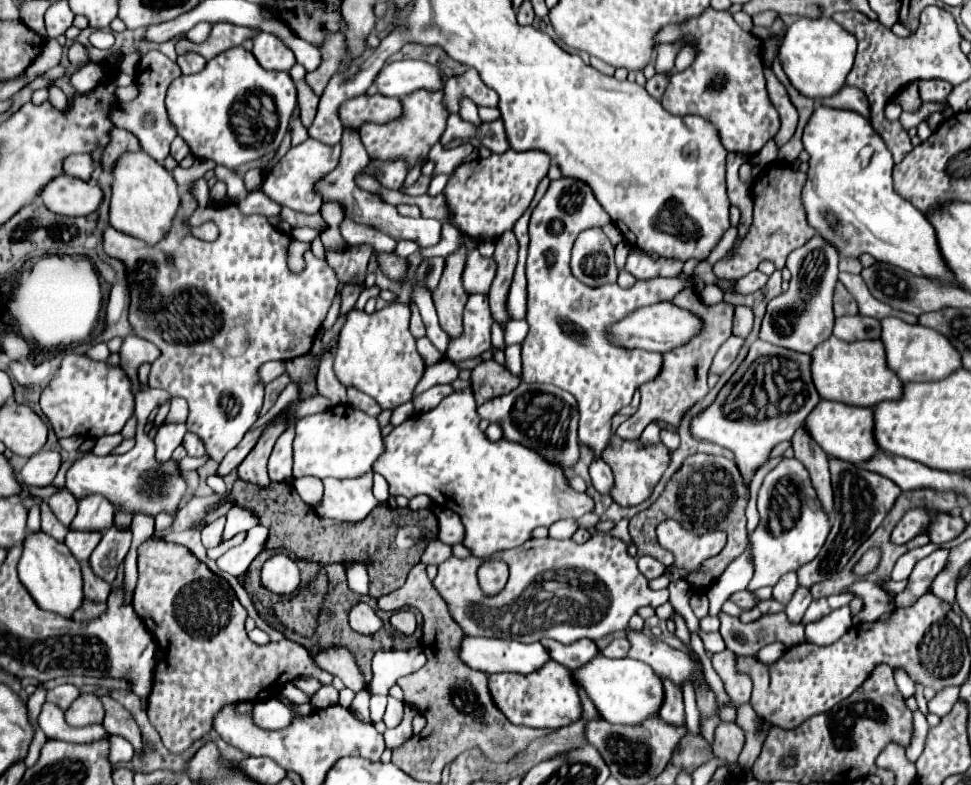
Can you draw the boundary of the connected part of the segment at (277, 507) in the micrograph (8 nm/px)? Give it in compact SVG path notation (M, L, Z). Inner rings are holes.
M238 479L226 497L238 507L252 511L258 517L258 525L268 527L266 549L288 549L298 559L318 563L322 577L328 577L322 565L358 561L366 563L370 573L370 597L378 599L390 591L396 591L408 577L408 571L420 561L420 555L428 541L438 535L438 521L430 509L410 511L380 503L370 511L370 517L358 523L322 521L310 505L306 505L290 483L270 483L266 489L258 489Z

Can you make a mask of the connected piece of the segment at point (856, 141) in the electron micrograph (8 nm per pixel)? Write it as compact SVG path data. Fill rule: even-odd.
M818 105L804 127L802 145L804 151L810 155L808 173L806 173L808 179L806 185L802 187L802 205L806 209L806 221L810 221L810 227L816 229L816 233L824 241L834 245L840 257L858 259L862 253L868 253L880 263L896 265L900 269L924 277L940 277L940 279L944 277L950 285L954 285L954 275L948 273L948 267L940 257L934 227L930 225L930 221L924 217L922 211L918 211L914 205L910 205L894 191L892 153L888 151L882 137L872 129L866 117L854 111L842 111L842 109ZM866 147L870 149L868 159L862 153Z

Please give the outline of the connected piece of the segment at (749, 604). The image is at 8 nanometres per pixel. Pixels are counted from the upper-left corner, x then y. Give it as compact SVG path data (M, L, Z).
M740 591L740 593L734 593L732 597L730 597L740 609L754 609L756 605L758 605L758 597L754 595L754 593L750 593L750 591Z

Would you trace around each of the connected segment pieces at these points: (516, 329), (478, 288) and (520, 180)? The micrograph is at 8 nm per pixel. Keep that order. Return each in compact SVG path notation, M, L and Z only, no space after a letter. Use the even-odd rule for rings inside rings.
M512 319L512 321L508 321L508 325L506 325L506 333L504 333L506 345L522 343L524 337L526 337L526 333L528 333L528 323L526 323L526 319L522 319L522 321Z
M478 249L470 251L466 269L464 269L464 277L462 277L464 289L468 293L488 293L494 281L494 273L496 273L494 259L484 259L478 253Z
M508 149L502 155L490 155L488 159L476 159L470 163L460 165L444 193L446 193L446 201L448 207L452 211L452 221L460 231L464 231L466 235L470 235L476 243L482 241L490 241L490 237L494 237L494 241L508 229L512 229L512 225L520 219L520 215L528 209L538 183L542 181L542 177L548 173L550 167L550 155L542 153L542 151L514 151ZM490 195L500 195L498 199L498 211L490 211L490 221L486 221L486 197ZM490 225L494 225L494 229L498 229L498 233L490 233Z

